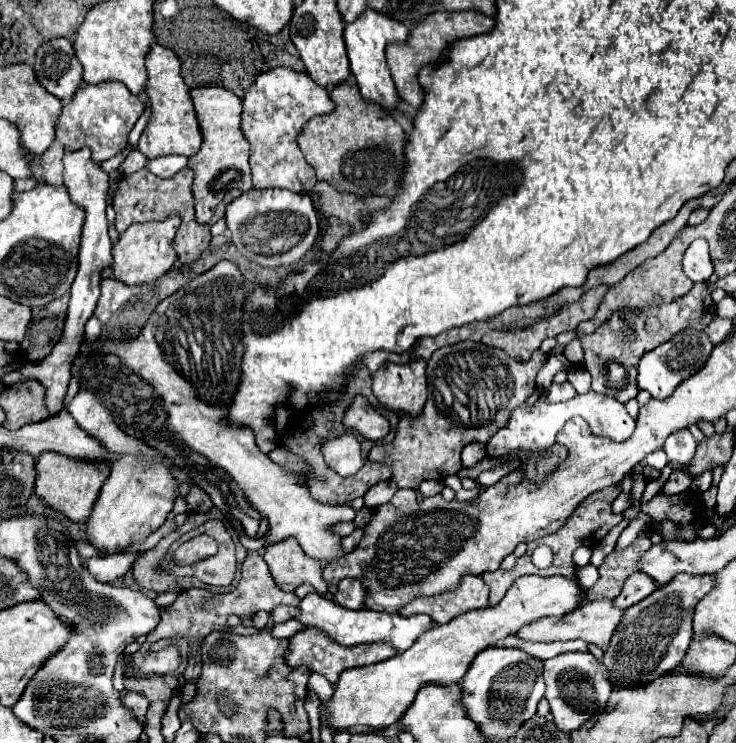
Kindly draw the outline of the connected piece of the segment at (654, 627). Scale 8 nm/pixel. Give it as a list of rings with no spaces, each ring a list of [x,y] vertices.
[[[676,574],[670,584],[660,586],[640,604],[624,610],[624,620],[614,632],[602,658],[614,686],[648,684],[680,666],[692,642],[692,614],[696,604],[714,588],[716,578],[710,574]]]

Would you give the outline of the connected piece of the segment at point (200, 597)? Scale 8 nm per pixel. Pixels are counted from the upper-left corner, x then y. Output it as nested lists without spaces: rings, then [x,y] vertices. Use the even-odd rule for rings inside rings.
[[[248,554],[244,564],[242,564],[242,578],[238,582],[238,588],[234,588],[232,592],[226,592],[226,594],[212,594],[208,590],[200,590],[200,588],[190,588],[190,590],[184,590],[178,600],[170,606],[166,606],[162,610],[162,620],[160,624],[148,634],[146,642],[140,646],[140,649],[130,656],[131,673],[138,677],[146,676],[146,656],[152,654],[150,652],[150,644],[164,638],[173,638],[175,632],[182,632],[182,636],[186,636],[192,644],[192,660],[198,658],[198,648],[200,648],[200,642],[214,630],[220,630],[220,632],[226,632],[228,630],[228,616],[230,614],[236,614],[240,618],[254,618],[256,612],[260,610],[266,610],[266,612],[272,612],[276,606],[280,604],[286,604],[286,606],[296,606],[298,604],[298,598],[294,594],[288,594],[288,592],[282,592],[280,588],[276,588],[272,576],[270,576],[270,570],[264,562],[262,556],[258,554]]]

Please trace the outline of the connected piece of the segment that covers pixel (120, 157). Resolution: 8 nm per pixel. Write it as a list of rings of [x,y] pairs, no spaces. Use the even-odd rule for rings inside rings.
[[[128,146],[128,148],[124,148],[120,154],[116,154],[114,158],[110,158],[110,160],[106,160],[106,162],[102,162],[100,166],[104,168],[104,172],[116,172],[118,168],[120,168],[120,164],[126,160],[126,156],[132,152],[132,150],[136,150],[136,146]]]

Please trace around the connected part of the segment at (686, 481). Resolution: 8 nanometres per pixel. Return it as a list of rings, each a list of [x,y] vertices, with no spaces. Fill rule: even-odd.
[[[676,469],[672,472],[662,491],[668,495],[680,494],[688,490],[693,479],[682,469]]]

